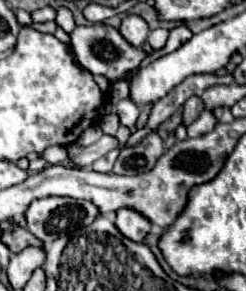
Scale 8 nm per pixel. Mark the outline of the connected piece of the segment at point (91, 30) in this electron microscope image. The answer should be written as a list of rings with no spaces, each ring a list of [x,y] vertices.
[[[90,24],[90,26],[76,26],[74,32],[70,34],[72,38],[72,46],[74,52],[78,56],[78,62],[92,72],[94,76],[106,76],[108,82],[118,82],[120,78],[124,78],[130,70],[138,68],[138,64],[146,58],[146,52],[142,48],[134,48],[130,46],[122,34],[112,28],[112,26],[104,26],[104,24]]]

